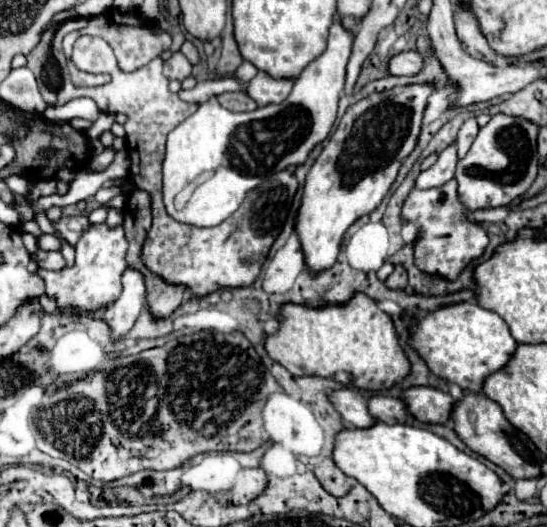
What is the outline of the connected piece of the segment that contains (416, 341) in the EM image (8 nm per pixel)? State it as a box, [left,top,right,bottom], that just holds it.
[409,299,519,391]

